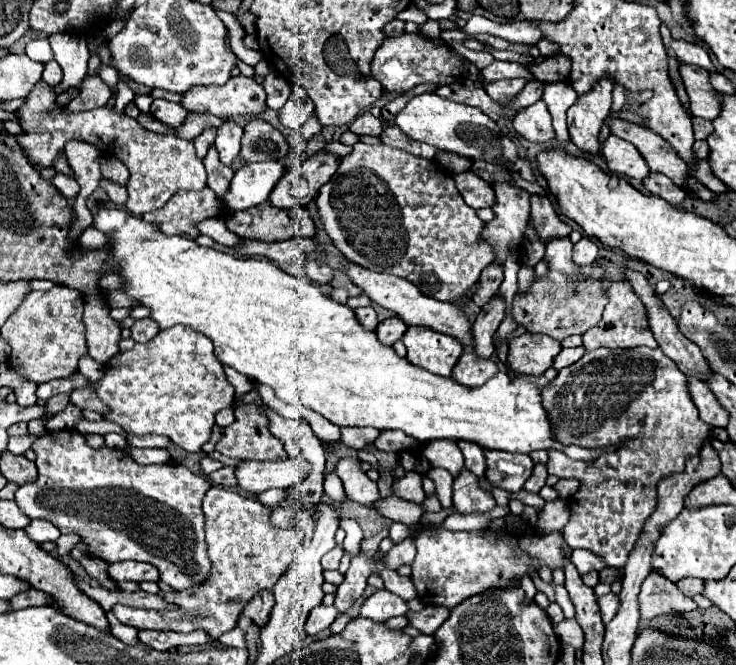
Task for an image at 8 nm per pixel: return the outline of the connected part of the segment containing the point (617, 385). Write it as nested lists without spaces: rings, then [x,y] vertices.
[[[600,347],[596,351],[588,351],[576,363],[560,369],[556,379],[542,387],[542,405],[546,407],[550,427],[554,427],[554,439],[558,439],[558,443],[606,449],[606,455],[594,459],[594,463],[574,461],[562,451],[548,451],[546,467],[550,475],[562,479],[572,477],[580,481],[580,489],[570,497],[570,521],[562,529],[566,545],[572,549],[588,549],[600,555],[608,567],[624,567],[644,521],[656,507],[658,481],[662,481],[666,475],[682,471],[684,459],[698,455],[702,443],[710,435],[710,427],[700,421],[698,409],[690,399],[690,393],[686,389],[686,375],[678,371],[676,363],[668,359],[662,349]]]

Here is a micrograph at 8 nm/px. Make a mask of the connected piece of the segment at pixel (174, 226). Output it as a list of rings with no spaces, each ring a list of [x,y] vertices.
[[[212,189],[204,191],[178,191],[164,207],[158,211],[146,213],[142,219],[148,223],[156,223],[162,227],[166,235],[186,235],[198,237],[196,223],[208,217],[222,215],[222,203],[214,195]]]

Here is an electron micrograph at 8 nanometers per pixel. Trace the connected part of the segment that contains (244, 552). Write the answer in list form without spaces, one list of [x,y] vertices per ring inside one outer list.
[[[210,487],[202,501],[202,511],[206,517],[206,543],[208,543],[208,557],[214,565],[214,575],[202,583],[200,587],[194,587],[190,591],[178,591],[178,593],[164,593],[160,595],[168,601],[178,605],[178,611],[148,611],[148,609],[134,609],[126,605],[114,605],[112,613],[118,621],[124,625],[132,625],[136,629],[160,629],[160,631],[194,631],[204,629],[212,639],[218,639],[222,633],[234,629],[240,611],[244,605],[262,589],[272,589],[276,579],[280,579],[290,563],[296,559],[296,549],[302,545],[302,529],[274,529],[270,525],[270,507],[262,507],[262,503],[256,503],[254,499],[238,495],[234,489],[224,487]]]

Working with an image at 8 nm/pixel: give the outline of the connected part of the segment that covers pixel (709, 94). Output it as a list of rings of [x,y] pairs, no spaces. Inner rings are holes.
[[[680,63],[678,71],[690,99],[690,113],[694,117],[714,119],[720,113],[720,101],[716,99],[716,91],[708,81],[708,71],[688,63]]]

